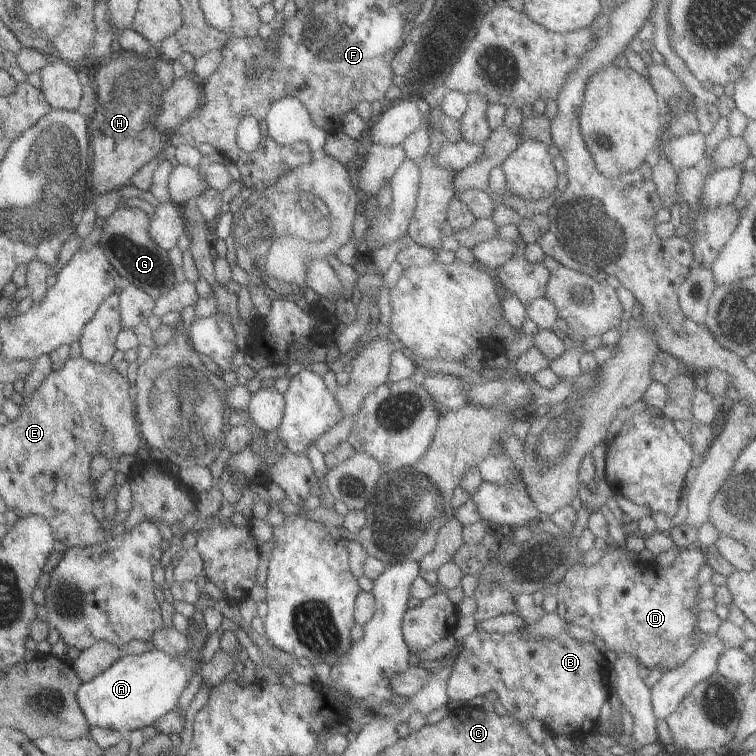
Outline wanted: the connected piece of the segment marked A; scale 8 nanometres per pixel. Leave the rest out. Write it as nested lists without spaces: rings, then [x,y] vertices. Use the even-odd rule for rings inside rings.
[[[189,620],[185,638],[187,650],[181,658],[171,658],[153,648],[140,654],[119,657],[109,668],[87,682],[82,682],[75,691],[75,700],[89,727],[109,728],[129,734],[130,731],[151,725],[153,720],[176,708],[181,692],[195,675],[206,636],[201,636],[193,620]],[[193,625],[194,632],[189,628]]]

